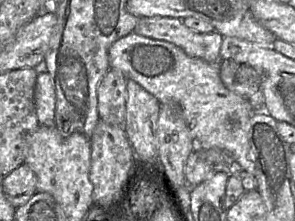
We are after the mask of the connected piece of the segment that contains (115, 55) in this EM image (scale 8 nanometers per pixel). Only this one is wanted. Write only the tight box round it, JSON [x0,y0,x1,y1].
[109,32,255,176]

